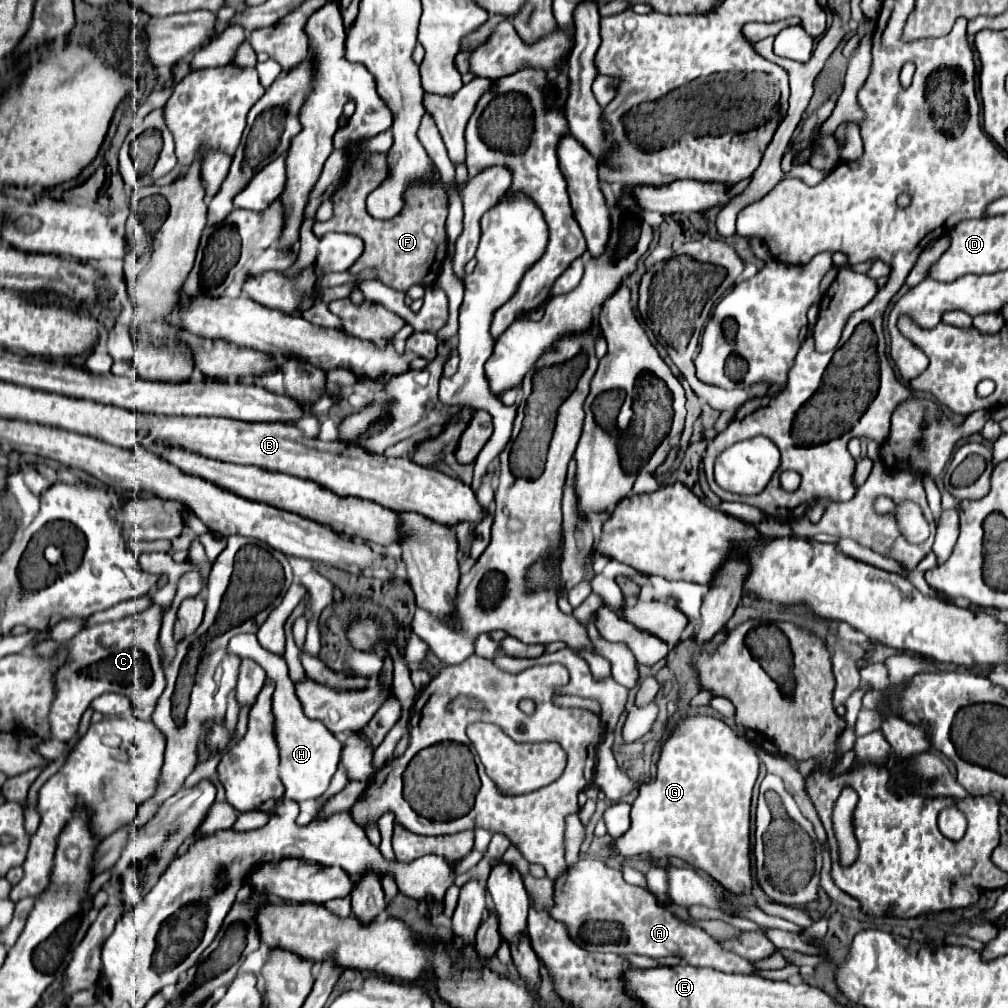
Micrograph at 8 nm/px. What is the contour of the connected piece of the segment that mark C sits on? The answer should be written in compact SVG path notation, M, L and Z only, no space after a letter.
M151 604L151 610L143 610L117 622L85 628L67 642L71 662L57 672L57 696L49 716L51 734L55 740L73 740L79 734L83 712L97 696L105 692L119 692L129 696L135 708L135 716L141 720L151 720L157 698L165 690L161 654L157 648L161 618L163 608L159 604Z

